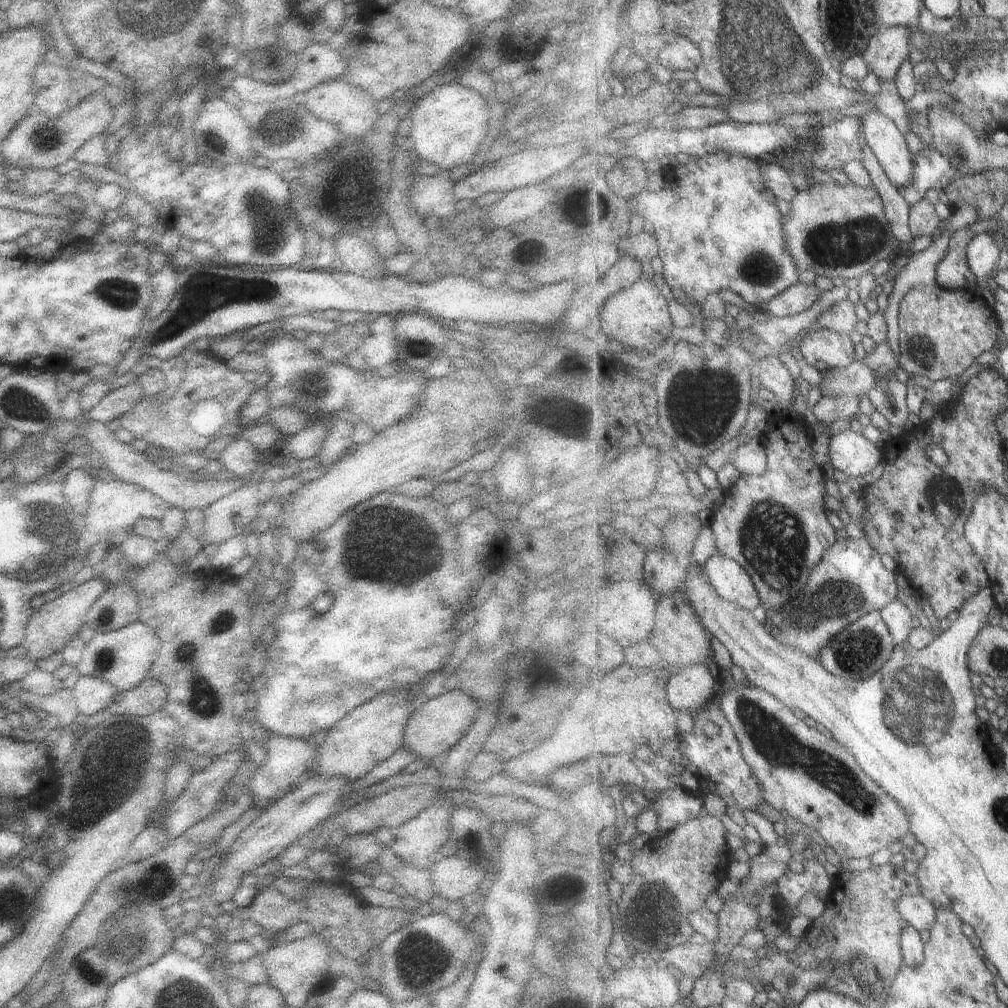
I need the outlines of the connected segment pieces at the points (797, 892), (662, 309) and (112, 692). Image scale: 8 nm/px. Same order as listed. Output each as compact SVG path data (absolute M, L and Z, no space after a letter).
M816 859L806 860L805 863L807 869L802 874L787 871L775 882L780 890L777 902L784 908L782 914L786 920L796 914L796 906L802 898L807 898L808 894L818 894L827 902L835 886L835 878L826 872L822 863Z
M644 275L644 278L622 290L620 294L612 296L603 308L603 324L606 336L616 338L618 342L624 342L624 346L632 346L634 353L640 356L657 354L662 356L660 347L665 344L666 339L674 332L674 322L670 316L670 301L660 288L652 282L651 278Z
M80 675L73 688L78 710L82 712L81 717L94 716L108 709L119 693L116 686L96 676Z

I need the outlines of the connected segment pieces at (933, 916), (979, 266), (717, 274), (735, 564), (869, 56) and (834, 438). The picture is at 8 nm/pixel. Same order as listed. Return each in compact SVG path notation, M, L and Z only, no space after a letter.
M904 895L898 902L900 914L915 926L921 933L931 931L938 920L936 904L924 895Z
M990 233L979 234L968 246L968 264L981 282L996 271L1000 256L1002 246L998 246L998 240Z
M712 152L706 156L694 156L692 160L680 168L680 176L672 182L667 182L665 187L660 192L651 192L646 189L636 196L628 199L632 214L640 214L643 218L652 224L654 232L661 240L660 256L664 258L665 269L664 278L670 285L674 298L681 304L685 302L698 302L704 304L706 297L709 294L721 294L731 290L739 294L743 299L755 306L762 306L774 300L776 296L780 296L786 290L791 289L796 283L800 283L800 268L794 260L794 256L788 252L788 242L786 242L786 232L784 232L784 215L780 212L780 206L777 204L779 199L777 195L767 186L767 179L762 174L760 161L744 154L730 154L730 152Z
M718 553L708 560L705 570L708 582L714 586L722 600L734 602L740 608L750 611L763 604L755 579L737 560Z
M898 25L873 32L864 58L879 80L896 80L912 53L912 29Z
M844 430L831 435L829 443L834 468L850 477L866 476L883 464L882 449L864 433Z

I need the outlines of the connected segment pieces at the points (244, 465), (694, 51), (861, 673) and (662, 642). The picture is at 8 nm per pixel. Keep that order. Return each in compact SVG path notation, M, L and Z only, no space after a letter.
M238 438L224 449L219 462L224 470L228 470L236 476L252 476L254 469L258 466L257 448L248 438Z
M688 36L676 37L672 42L661 48L659 66L677 70L695 71L703 61L700 46Z
M878 609L859 618L840 634L836 634L834 640L824 648L819 659L835 675L852 680L866 680L878 674L887 665L897 646L888 623L884 620L883 612Z
M685 592L676 594L663 594L659 599L659 614L655 633L649 638L650 644L662 650L665 665L677 670L693 664L707 664L710 660L710 647L712 639L708 638L708 630L698 618L699 614L689 601Z

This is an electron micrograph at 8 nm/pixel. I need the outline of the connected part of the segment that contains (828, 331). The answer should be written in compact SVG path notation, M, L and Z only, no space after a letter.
M816 328L806 335L800 348L805 361L818 371L851 365L858 360L857 345L849 334L840 334L831 328Z

